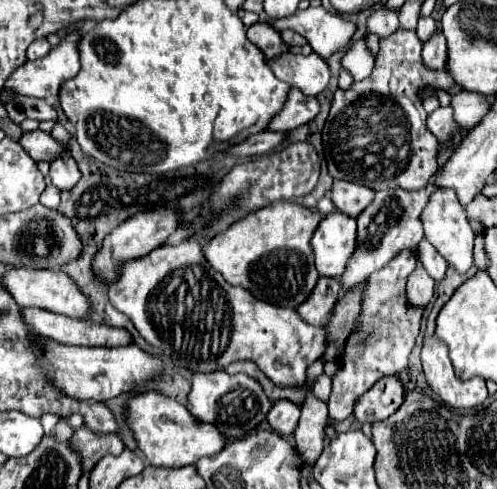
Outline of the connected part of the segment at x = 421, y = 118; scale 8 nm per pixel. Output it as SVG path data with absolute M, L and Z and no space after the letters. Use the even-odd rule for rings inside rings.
M398 27L392 35L380 37L380 51L376 57L376 65L370 77L352 83L348 91L338 89L332 99L332 109L326 119L322 139L324 139L324 157L328 163L328 171L334 179L352 181L374 191L380 189L422 189L436 173L436 153L438 153L438 139L426 127L426 111L422 107L420 91L430 89L447 90L454 85L449 73L444 71L430 71L422 63L422 41L418 39L416 31Z

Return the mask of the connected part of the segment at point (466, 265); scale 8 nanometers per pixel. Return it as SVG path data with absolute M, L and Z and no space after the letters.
M438 189L430 195L428 205L422 211L422 225L426 239L438 249L438 253L452 265L458 273L466 273L474 265L472 247L474 247L474 233L466 219L464 207L458 203L458 197L450 189Z

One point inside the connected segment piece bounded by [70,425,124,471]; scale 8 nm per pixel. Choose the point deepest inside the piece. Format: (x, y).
(92, 446)

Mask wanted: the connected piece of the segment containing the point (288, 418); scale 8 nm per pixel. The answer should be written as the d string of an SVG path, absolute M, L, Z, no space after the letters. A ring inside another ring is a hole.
M288 399L276 401L268 413L268 423L270 427L280 433L280 435L290 435L300 419L300 407Z

